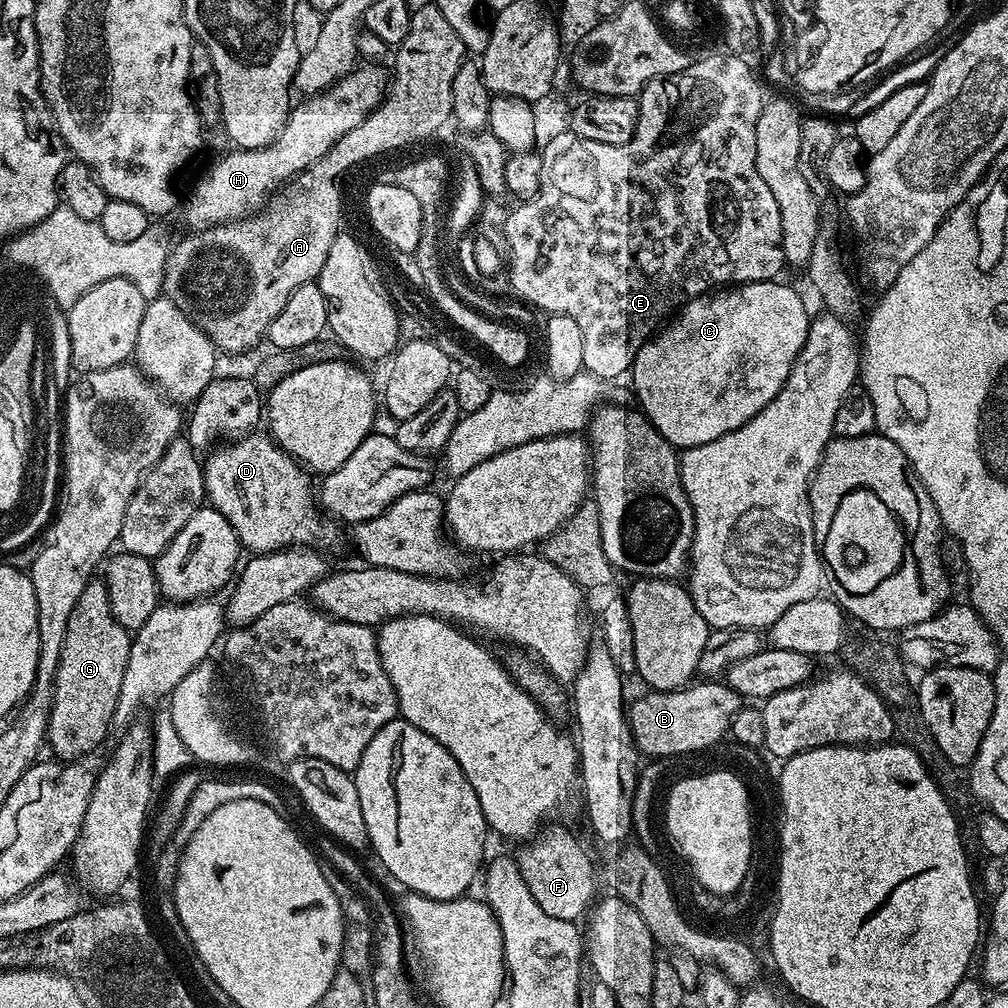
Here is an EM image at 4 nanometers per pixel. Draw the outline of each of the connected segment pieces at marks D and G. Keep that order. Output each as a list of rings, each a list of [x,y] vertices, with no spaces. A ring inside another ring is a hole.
[[[253,430],[246,436],[233,439],[225,443],[228,444],[225,448],[217,447],[207,457],[209,460],[203,461],[204,495],[207,503],[216,508],[218,514],[222,514],[226,522],[230,522],[230,526],[234,526],[241,547],[245,551],[250,550],[249,553],[261,555],[280,551],[284,547],[315,547],[329,550],[328,548],[336,545],[340,540],[339,525],[318,507],[314,480],[313,484],[311,480],[313,477],[293,460],[271,435],[261,432]]]
[[[102,582],[88,584],[86,590],[82,590],[66,626],[66,642],[58,662],[48,719],[46,740],[50,748],[52,744],[61,761],[95,753],[110,733],[131,644],[132,636],[128,629],[112,616],[106,586]]]

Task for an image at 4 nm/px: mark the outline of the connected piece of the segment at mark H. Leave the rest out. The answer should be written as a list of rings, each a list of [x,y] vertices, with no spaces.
[[[376,62],[357,63],[327,92],[305,99],[305,104],[297,108],[295,105],[273,144],[264,148],[231,150],[217,164],[210,165],[204,177],[193,186],[188,205],[184,208],[184,220],[189,229],[213,228],[215,224],[227,224],[229,220],[247,217],[257,200],[262,199],[264,192],[270,191],[279,180],[291,180],[326,155],[345,134],[367,120],[369,114],[382,103],[390,76],[380,67]]]

